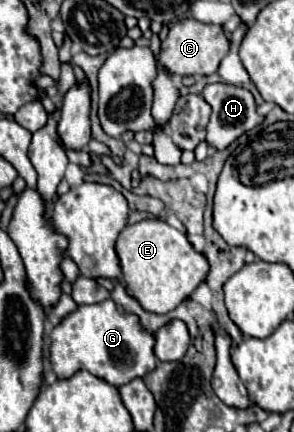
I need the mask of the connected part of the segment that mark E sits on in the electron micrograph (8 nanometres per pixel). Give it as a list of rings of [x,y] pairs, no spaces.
[[[160,218],[128,224],[118,234],[116,252],[122,266],[124,286],[146,312],[156,314],[166,314],[174,310],[182,300],[186,300],[194,292],[194,288],[200,282],[204,282],[210,270],[208,260],[192,248],[186,234],[172,228]]]

